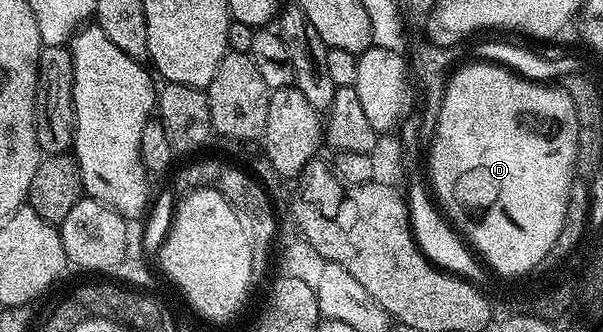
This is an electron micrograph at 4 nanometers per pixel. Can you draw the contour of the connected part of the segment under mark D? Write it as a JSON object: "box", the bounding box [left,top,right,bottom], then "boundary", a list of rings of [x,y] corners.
{"box":[431,62,582,270],"boundary":[[[469,62],[456,76],[447,80],[444,89],[444,98],[441,101],[440,115],[437,117],[435,134],[431,136],[432,145],[432,183],[436,186],[434,195],[441,203],[444,202],[443,210],[447,218],[454,224],[456,231],[475,250],[479,258],[492,259],[500,270],[523,269],[543,255],[546,244],[552,243],[554,233],[560,227],[560,214],[562,214],[562,201],[566,199],[568,192],[568,167],[570,165],[570,149],[576,146],[576,134],[582,130],[582,124],[576,112],[577,100],[571,99],[564,91],[552,87],[556,85],[545,85],[543,82],[532,82],[505,66],[491,63],[490,65],[478,65]]]}

